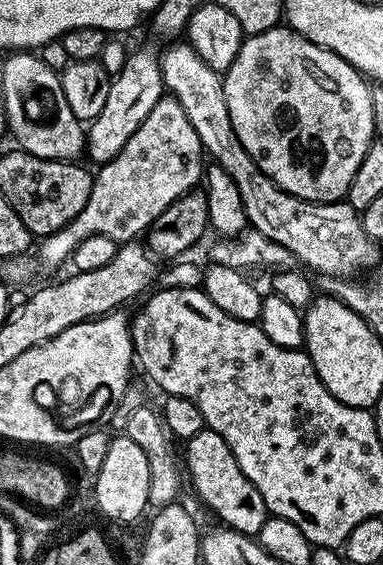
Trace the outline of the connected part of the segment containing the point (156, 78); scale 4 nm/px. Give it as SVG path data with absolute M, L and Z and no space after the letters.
M139 49L128 52L125 67L117 76L112 77L109 96L105 98L105 107L101 107L101 115L97 115L86 126L86 156L92 157L95 163L111 161L129 143L133 131L145 123L145 115L153 111L153 107L165 96L163 76L159 66L160 54L151 49Z

